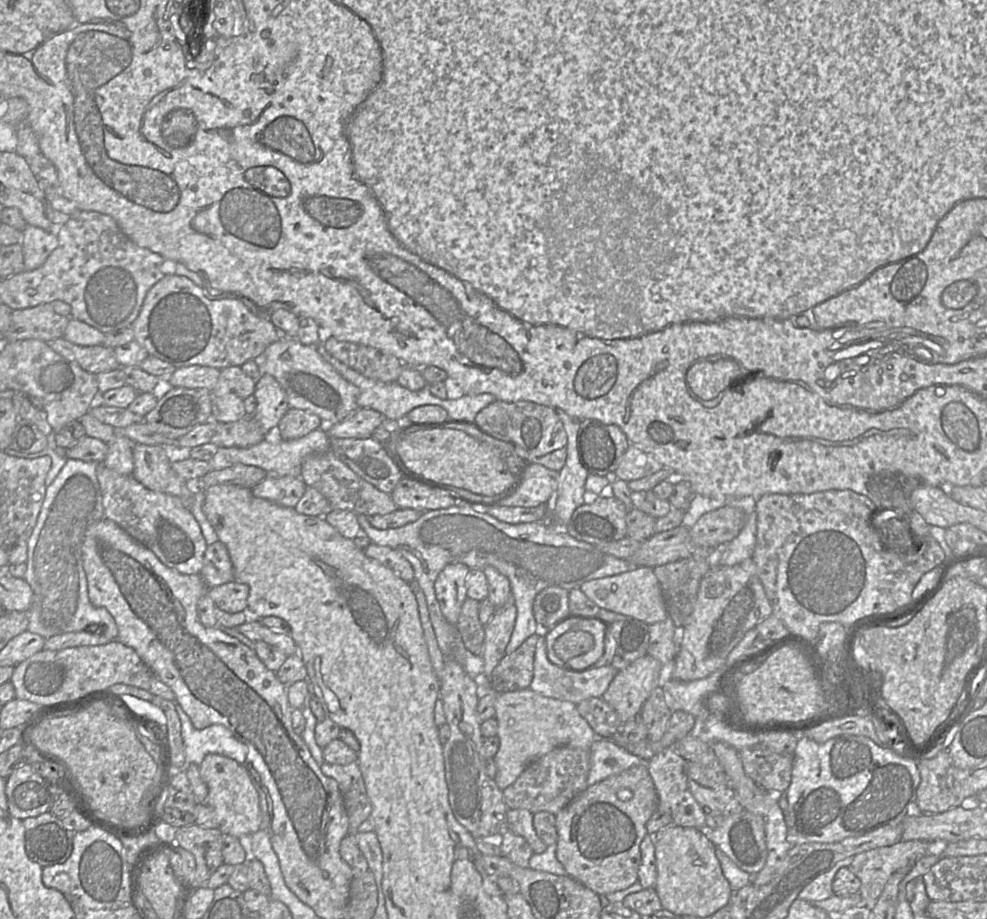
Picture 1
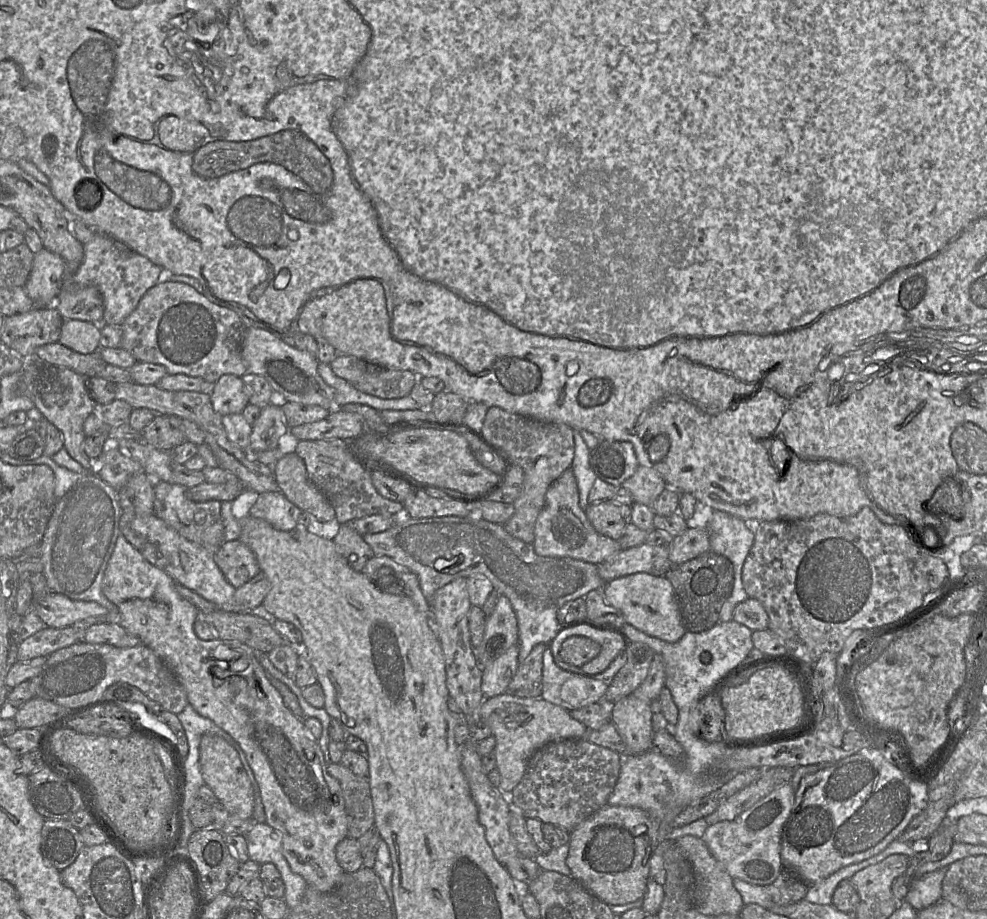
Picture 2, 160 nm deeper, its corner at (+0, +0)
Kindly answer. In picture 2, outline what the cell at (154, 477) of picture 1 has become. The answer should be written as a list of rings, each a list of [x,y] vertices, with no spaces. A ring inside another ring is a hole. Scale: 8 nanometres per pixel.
[[[162,480],[153,481],[153,489],[154,513],[182,537],[213,553],[225,542],[220,501],[194,502],[188,498],[184,486]]]

